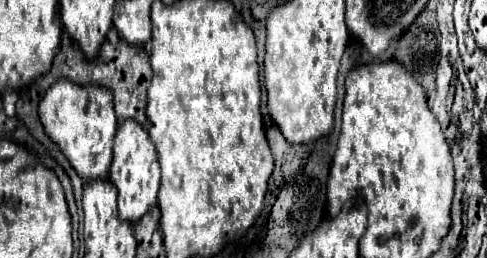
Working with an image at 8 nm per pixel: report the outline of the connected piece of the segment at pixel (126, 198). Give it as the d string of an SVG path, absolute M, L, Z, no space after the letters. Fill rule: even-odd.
M134 120L120 124L114 138L114 160L110 168L110 182L118 190L118 216L126 222L138 222L144 214L152 212L158 206L158 188L160 188L160 166L154 152L154 144L148 138L148 132Z

